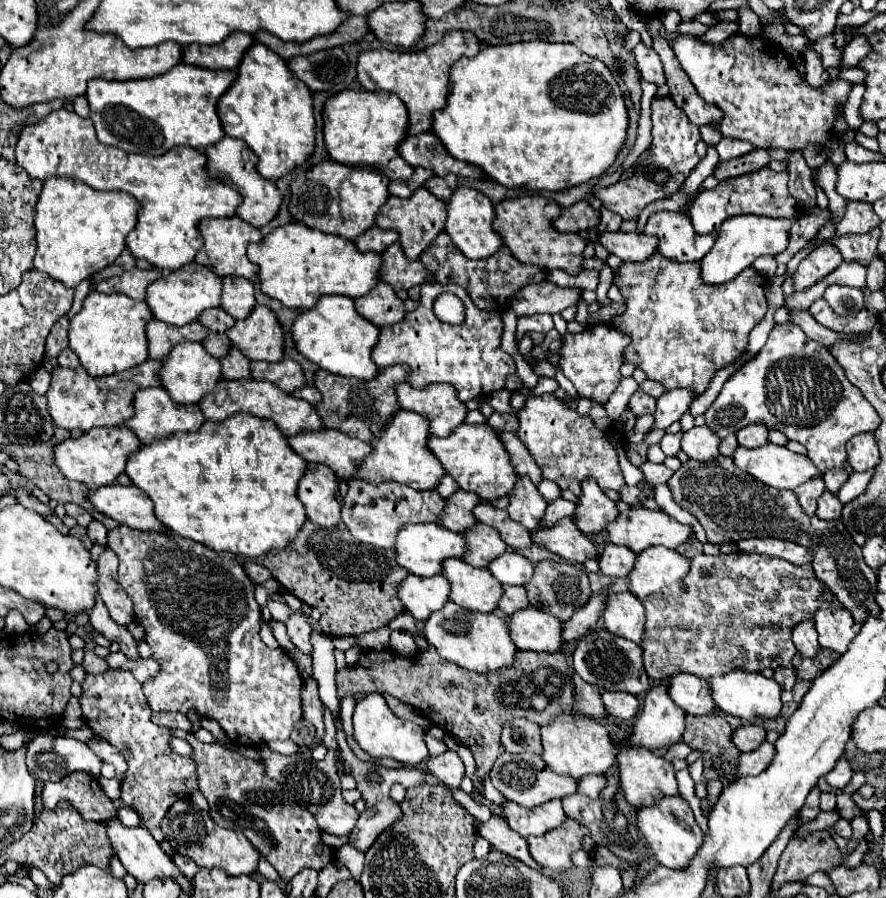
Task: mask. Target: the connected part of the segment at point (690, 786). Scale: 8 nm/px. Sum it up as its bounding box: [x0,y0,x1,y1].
[677,770,707,830]

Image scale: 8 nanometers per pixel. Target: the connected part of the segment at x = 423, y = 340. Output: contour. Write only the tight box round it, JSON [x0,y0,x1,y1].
[371,282,515,402]

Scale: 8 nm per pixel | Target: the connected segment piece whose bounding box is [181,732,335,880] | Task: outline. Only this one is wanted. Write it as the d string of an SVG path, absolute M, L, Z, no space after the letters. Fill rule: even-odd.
M181 732L181 738L193 748L191 760L197 766L197 784L209 802L211 820L221 828L245 834L283 880L291 880L303 868L323 870L335 860L333 848L329 850L321 840L321 830L313 814L305 806L293 802L281 784L265 774L261 762L247 760L237 750L231 752L219 742L203 744L189 732Z

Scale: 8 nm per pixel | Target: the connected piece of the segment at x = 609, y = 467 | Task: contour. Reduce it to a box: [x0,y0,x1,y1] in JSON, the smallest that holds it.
[517,394,625,494]

